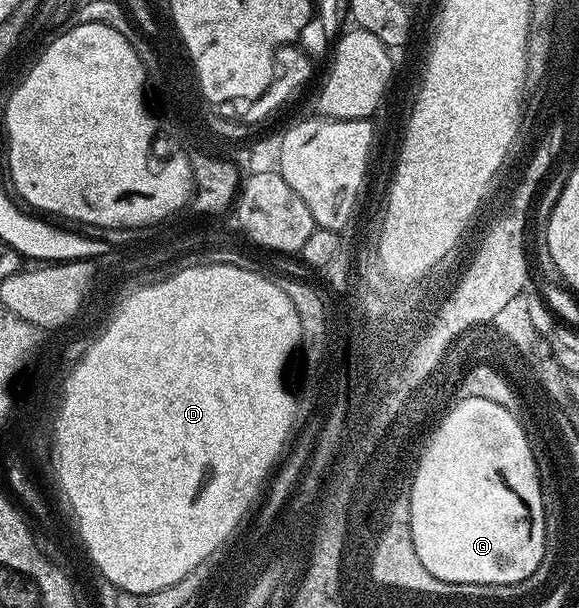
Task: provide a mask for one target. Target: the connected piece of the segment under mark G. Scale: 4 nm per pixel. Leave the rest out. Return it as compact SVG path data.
M485 398L459 399L451 407L447 407L444 415L437 421L436 427L429 435L429 445L424 457L419 460L420 470L415 474L418 482L414 491L414 520L412 525L412 543L416 548L416 555L424 562L425 569L430 574L436 574L436 578L450 583L488 583L493 585L514 584L524 582L539 566L545 552L545 506L542 497L541 478L538 468L530 464L530 452L526 449L525 430L522 424L512 414L498 405L496 402Z

